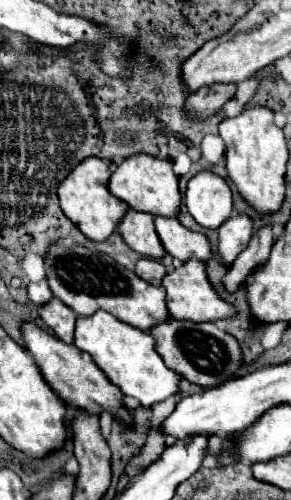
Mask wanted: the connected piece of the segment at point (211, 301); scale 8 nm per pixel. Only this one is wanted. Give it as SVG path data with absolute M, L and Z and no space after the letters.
M190 259L186 261L182 267L174 269L172 273L166 273L166 277L162 279L162 285L166 289L166 305L170 309L170 317L180 319L180 321L192 321L192 323L202 323L202 321L210 321L216 323L218 319L228 319L236 315L236 307L228 301L224 301L218 291L214 289L214 285L210 283L208 275L206 275L206 263L200 259Z

